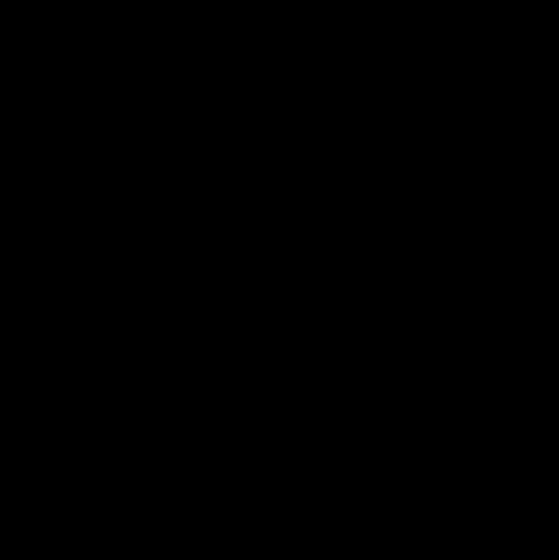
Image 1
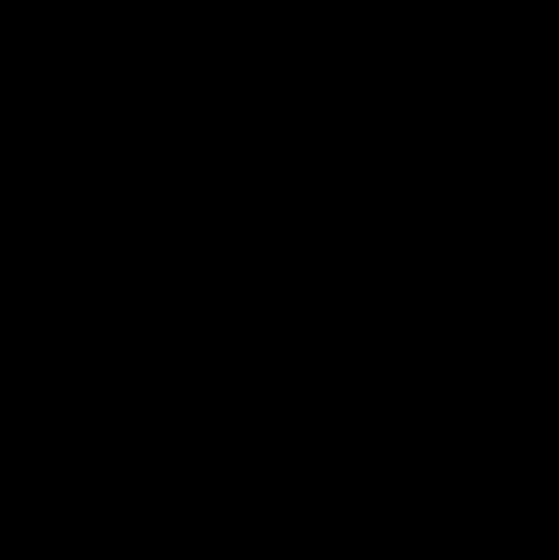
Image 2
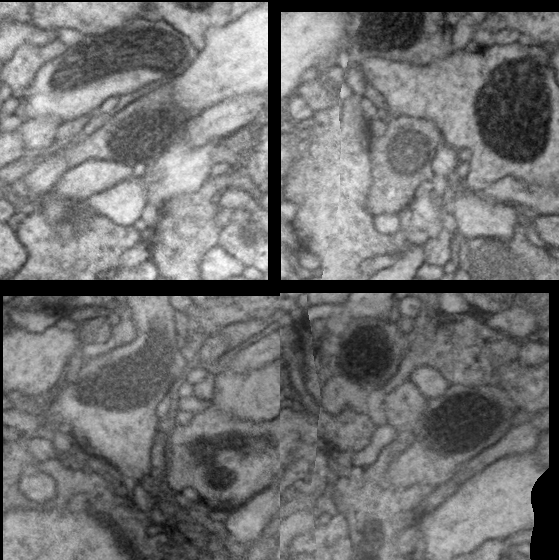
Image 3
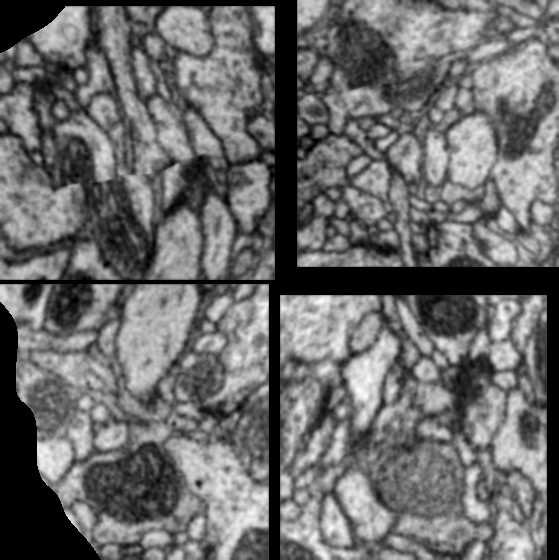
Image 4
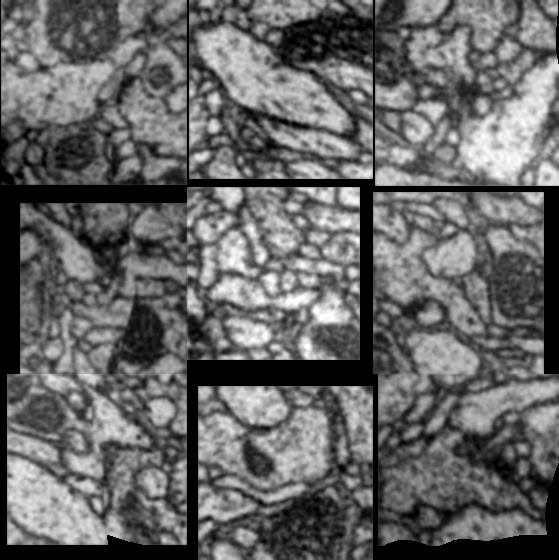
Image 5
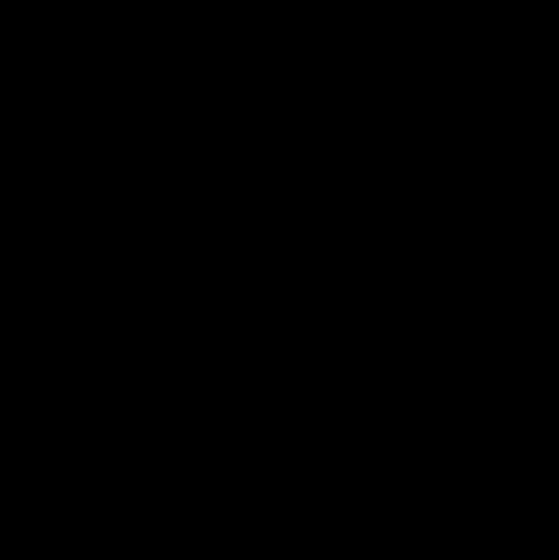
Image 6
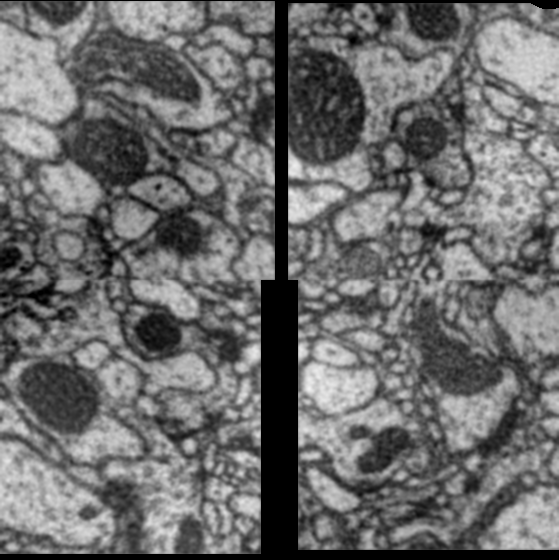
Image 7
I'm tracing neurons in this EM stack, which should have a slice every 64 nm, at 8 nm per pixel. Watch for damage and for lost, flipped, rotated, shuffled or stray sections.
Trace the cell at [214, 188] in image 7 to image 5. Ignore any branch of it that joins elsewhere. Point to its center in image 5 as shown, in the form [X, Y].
[454, 213]

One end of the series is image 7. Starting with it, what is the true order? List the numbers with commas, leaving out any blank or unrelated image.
7, 3, 4, 5

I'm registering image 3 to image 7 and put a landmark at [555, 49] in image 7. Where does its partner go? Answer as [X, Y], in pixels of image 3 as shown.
[251, 22]

